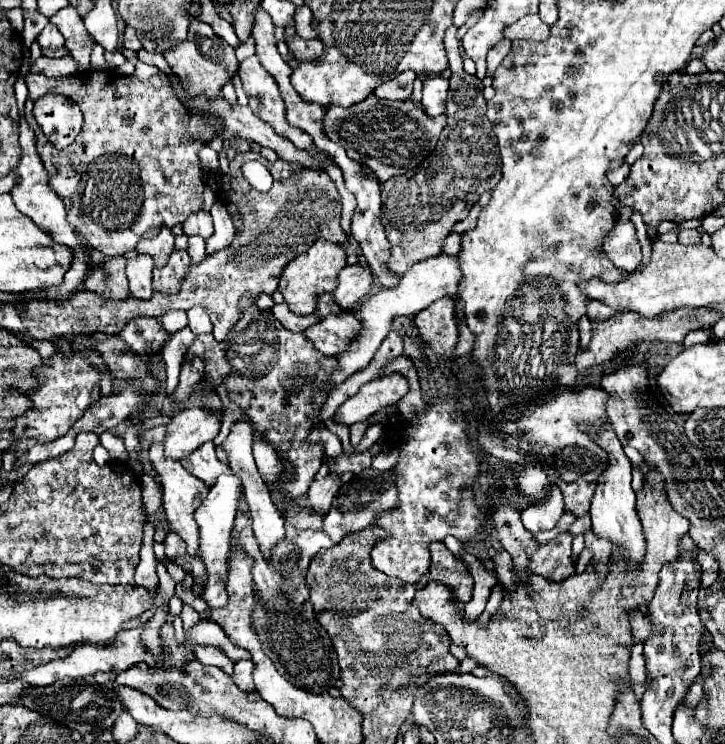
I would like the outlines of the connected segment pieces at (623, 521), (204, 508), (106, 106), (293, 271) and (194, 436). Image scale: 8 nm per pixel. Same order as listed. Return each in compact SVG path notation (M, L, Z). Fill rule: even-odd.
M604 426L604 430L588 430L588 434L592 434L592 438L596 438L596 442L600 442L600 446L604 446L604 450L608 454L608 468L604 470L604 474L600 474L596 492L594 492L592 502L590 502L592 530L596 536L608 538L616 548L622 548L630 560L638 562L644 556L646 542L644 542L644 536L640 530L642 526L640 526L640 520L636 514L636 494L630 486L632 464L626 458L622 444L610 426Z
M222 474L218 482L210 488L206 500L196 510L196 522L200 526L200 556L206 566L206 588L202 598L210 608L224 608L228 604L226 594L226 578L228 578L228 554L230 554L230 532L234 526L234 516L238 510L238 498L240 498L240 478Z
M138 62L132 76L122 76L118 72L92 72L92 76L80 74L68 78L28 74L24 80L30 90L26 100L26 120L36 132L36 150L48 170L52 188L66 204L70 226L78 230L88 246L102 252L104 256L124 254L134 250L138 240L144 236L154 238L160 232L160 226L174 228L204 206L202 176L194 176L194 138L188 138L188 110L176 98L168 76L156 66ZM46 92L68 96L80 106L84 114L84 126L78 134L78 140L74 140L64 150L56 150L50 142L46 142L44 132L38 128L32 116L34 102Z
M318 238L308 252L300 254L298 258L294 258L282 272L280 276L280 284L278 290L284 296L284 302L288 304L290 312L298 314L298 316L308 316L316 310L318 298L324 292L334 292L336 290L336 278L340 274L340 270L346 266L346 252L340 244L332 244L324 238Z
M188 408L172 416L164 436L164 456L182 460L204 442L210 442L220 432L220 416L208 414L202 408Z

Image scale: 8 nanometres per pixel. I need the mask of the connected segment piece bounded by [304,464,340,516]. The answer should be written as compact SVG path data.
M322 464L314 476L314 482L310 484L308 494L304 496L304 504L322 516L330 510L332 498L338 494L338 490L340 490L340 476L332 474L328 466Z

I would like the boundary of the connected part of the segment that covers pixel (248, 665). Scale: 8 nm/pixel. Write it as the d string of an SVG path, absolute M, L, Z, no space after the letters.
M240 660L234 666L234 682L244 692L254 692L254 680L252 680L252 668L254 664L250 660Z

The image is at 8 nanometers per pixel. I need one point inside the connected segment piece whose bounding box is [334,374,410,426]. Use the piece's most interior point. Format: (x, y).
(372, 397)

